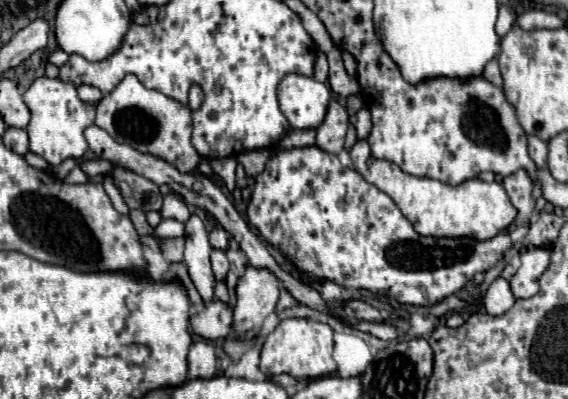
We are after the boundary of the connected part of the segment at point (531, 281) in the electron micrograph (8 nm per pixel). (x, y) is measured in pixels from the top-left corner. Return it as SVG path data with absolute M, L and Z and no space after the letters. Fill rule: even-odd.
M528 247L522 253L522 265L510 281L516 299L528 299L538 293L538 279L548 269L550 255L550 247Z

